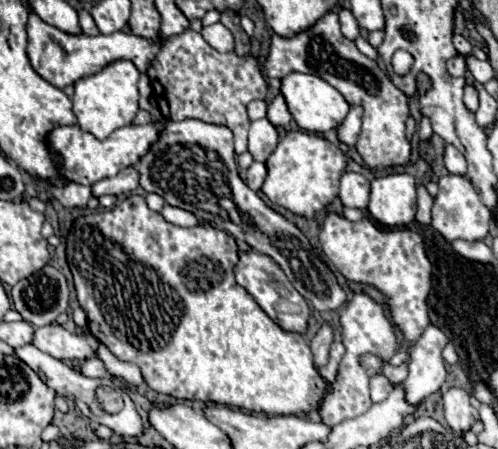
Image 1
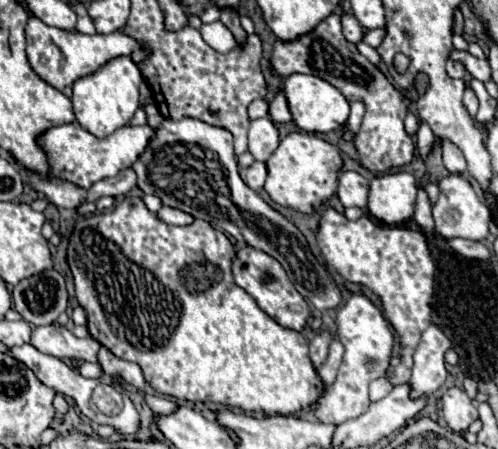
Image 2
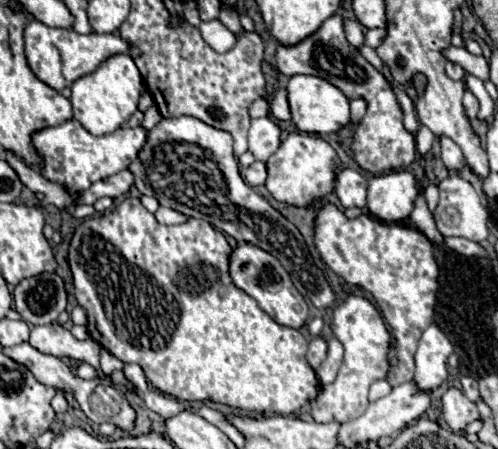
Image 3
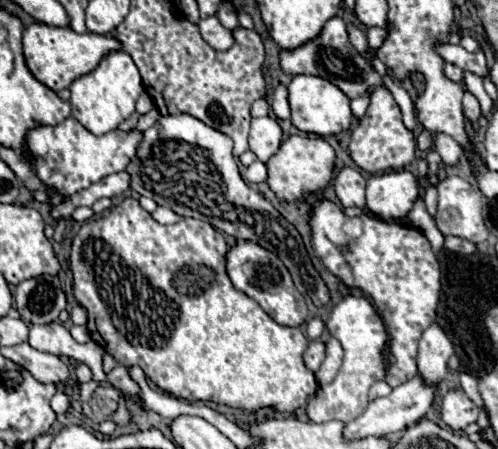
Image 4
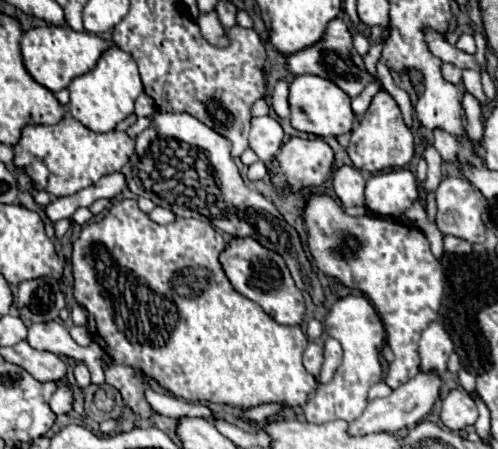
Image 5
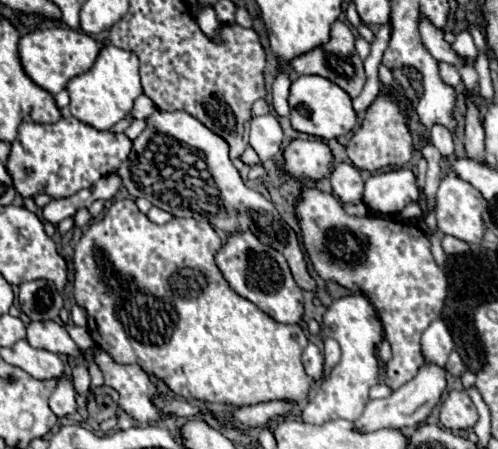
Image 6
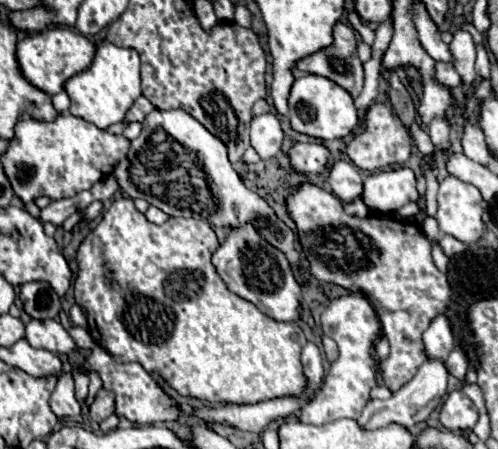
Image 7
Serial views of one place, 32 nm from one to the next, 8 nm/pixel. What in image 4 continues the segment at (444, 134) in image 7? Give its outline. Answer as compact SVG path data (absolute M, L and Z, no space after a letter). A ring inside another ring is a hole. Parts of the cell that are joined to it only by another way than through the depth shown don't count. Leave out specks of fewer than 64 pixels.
M442 132L434 134L434 148L442 156L444 164L456 164L460 160L462 148L460 144L456 144L456 140L452 140L452 136L444 136Z

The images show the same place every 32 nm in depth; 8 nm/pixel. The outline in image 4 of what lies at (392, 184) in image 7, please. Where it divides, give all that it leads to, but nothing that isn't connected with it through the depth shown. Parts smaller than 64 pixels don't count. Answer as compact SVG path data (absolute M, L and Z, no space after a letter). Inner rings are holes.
M408 170L376 174L366 186L366 208L382 220L404 218L418 198L416 176Z

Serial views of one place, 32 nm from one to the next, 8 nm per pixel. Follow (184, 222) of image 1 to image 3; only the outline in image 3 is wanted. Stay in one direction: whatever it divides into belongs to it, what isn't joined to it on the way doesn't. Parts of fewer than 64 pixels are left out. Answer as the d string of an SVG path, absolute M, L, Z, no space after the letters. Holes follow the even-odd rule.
M160 206L154 216L156 216L156 220L160 224L182 224L182 222L186 222L184 214L180 214L180 212L172 210L172 208L164 208L164 206Z

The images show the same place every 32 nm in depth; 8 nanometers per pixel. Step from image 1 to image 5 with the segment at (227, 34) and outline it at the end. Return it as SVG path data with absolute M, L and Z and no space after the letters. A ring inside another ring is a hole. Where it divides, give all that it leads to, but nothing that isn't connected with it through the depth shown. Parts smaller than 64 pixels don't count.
M206 12L206 14L200 14L198 16L198 26L204 34L204 38L214 44L214 46L228 46L229 40L224 36L224 28L216 16L216 12Z

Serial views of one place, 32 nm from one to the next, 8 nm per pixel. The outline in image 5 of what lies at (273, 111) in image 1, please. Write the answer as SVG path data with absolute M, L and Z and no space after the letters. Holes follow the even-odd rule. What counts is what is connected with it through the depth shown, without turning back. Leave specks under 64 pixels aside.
M278 80L274 86L274 94L272 94L272 108L280 118L290 116L290 108L288 108L288 82L286 80Z

